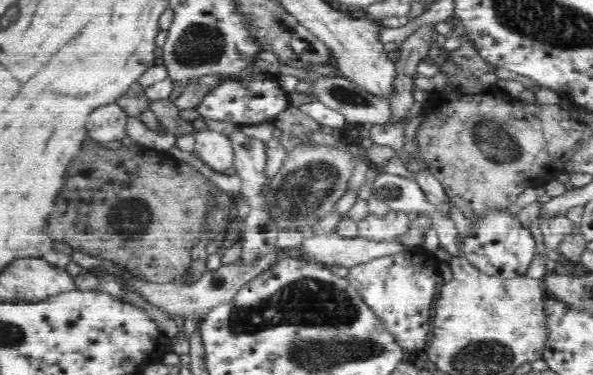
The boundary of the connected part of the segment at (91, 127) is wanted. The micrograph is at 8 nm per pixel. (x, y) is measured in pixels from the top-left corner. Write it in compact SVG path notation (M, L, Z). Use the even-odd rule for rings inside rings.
M115 102L96 108L87 120L87 136L98 143L121 140L125 135L125 124L128 116Z

